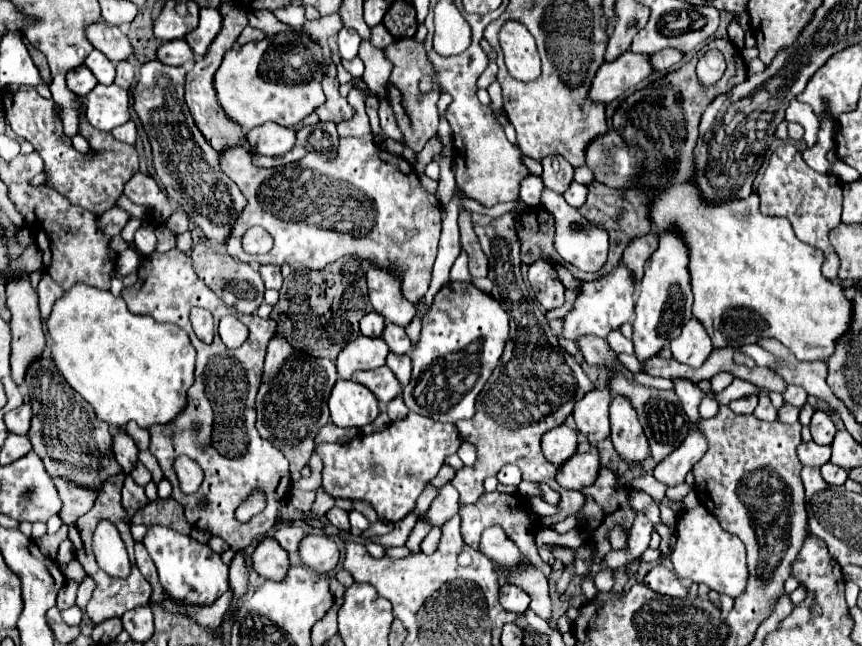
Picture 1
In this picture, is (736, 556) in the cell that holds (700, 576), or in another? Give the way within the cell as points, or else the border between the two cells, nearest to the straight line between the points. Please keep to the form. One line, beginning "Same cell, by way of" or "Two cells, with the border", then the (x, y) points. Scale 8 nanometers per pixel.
Same cell, by way of (718, 563)

